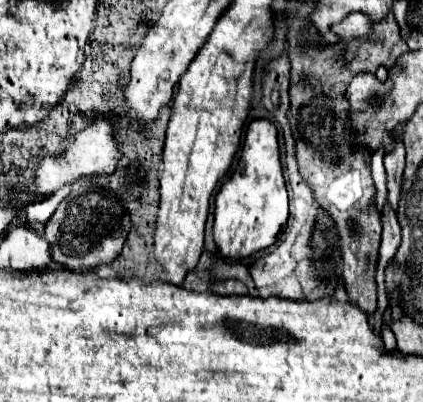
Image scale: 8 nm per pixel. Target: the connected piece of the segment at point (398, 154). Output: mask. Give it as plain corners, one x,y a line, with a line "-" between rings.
402,137
398,139
398,147
384,155
384,165
386,165
386,173
388,173
388,205
392,207
392,211
396,213
398,209
398,199
400,199
400,189
402,189
402,171
404,171
404,143

